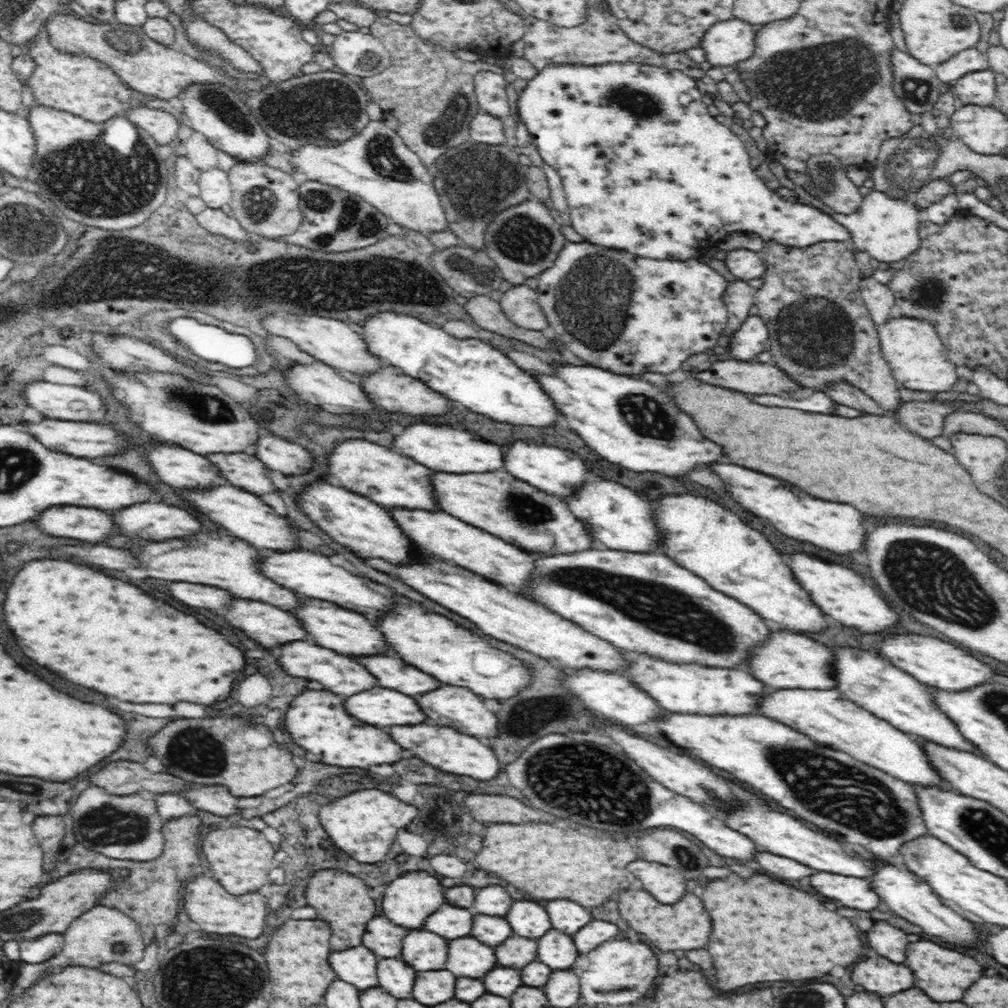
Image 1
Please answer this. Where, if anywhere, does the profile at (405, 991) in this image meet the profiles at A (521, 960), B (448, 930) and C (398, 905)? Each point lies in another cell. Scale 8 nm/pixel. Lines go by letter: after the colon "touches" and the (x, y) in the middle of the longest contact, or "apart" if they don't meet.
A: apart
B: apart
C: apart

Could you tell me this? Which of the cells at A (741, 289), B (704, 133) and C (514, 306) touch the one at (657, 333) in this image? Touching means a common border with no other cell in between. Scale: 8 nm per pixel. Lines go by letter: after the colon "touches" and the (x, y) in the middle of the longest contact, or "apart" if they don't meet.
A: touches (725, 305)
B: touches (635, 254)
C: touches (541, 308)

